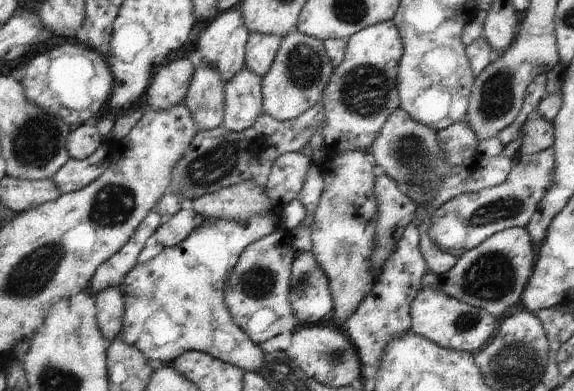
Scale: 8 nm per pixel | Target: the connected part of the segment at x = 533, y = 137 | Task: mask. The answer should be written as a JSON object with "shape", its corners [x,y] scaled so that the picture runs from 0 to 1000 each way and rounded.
{"shape":[[[936,286],[908,325],[909,371],[904,391],[941,391],[965,371],[965,320]]]}

